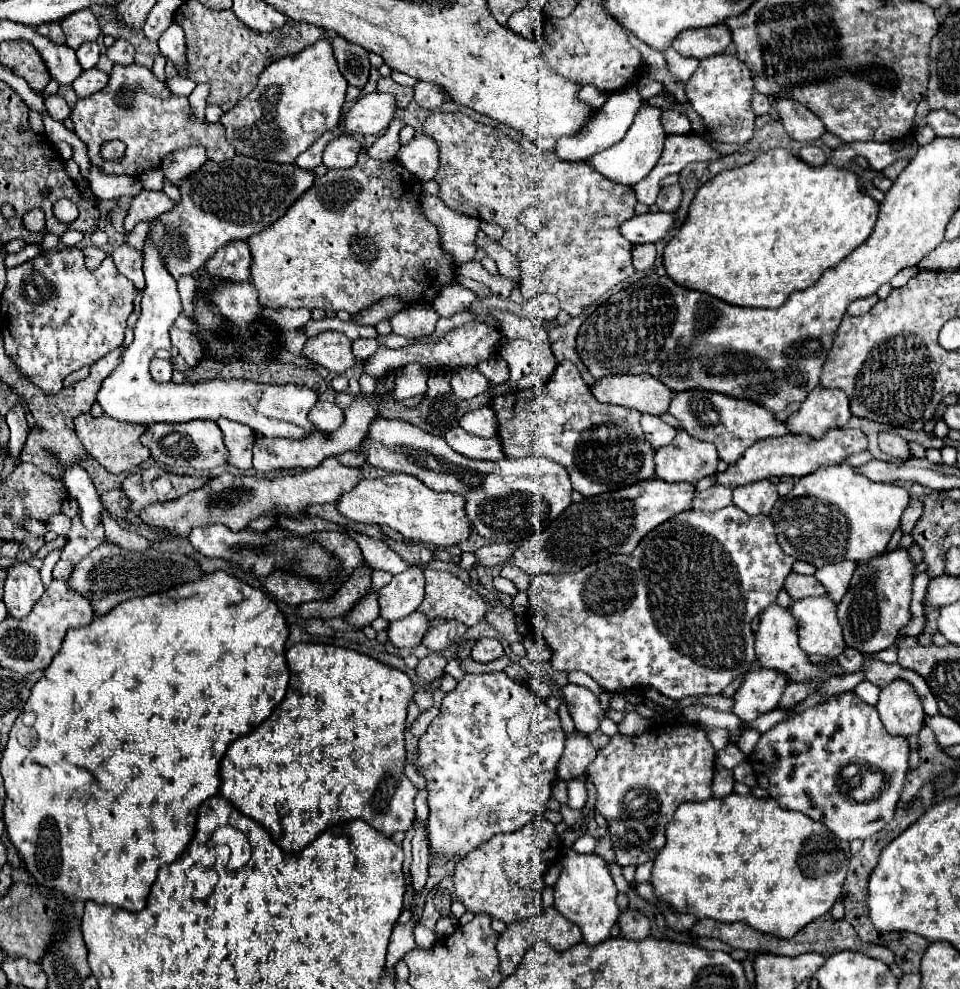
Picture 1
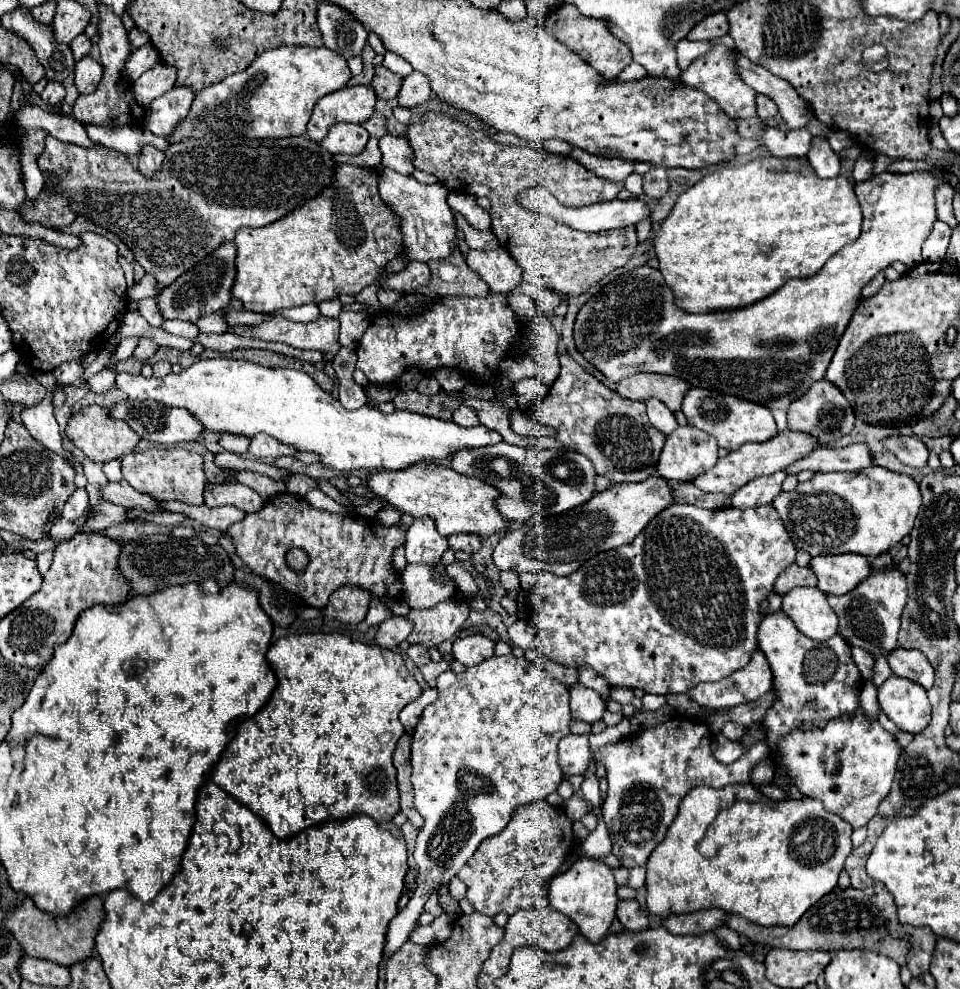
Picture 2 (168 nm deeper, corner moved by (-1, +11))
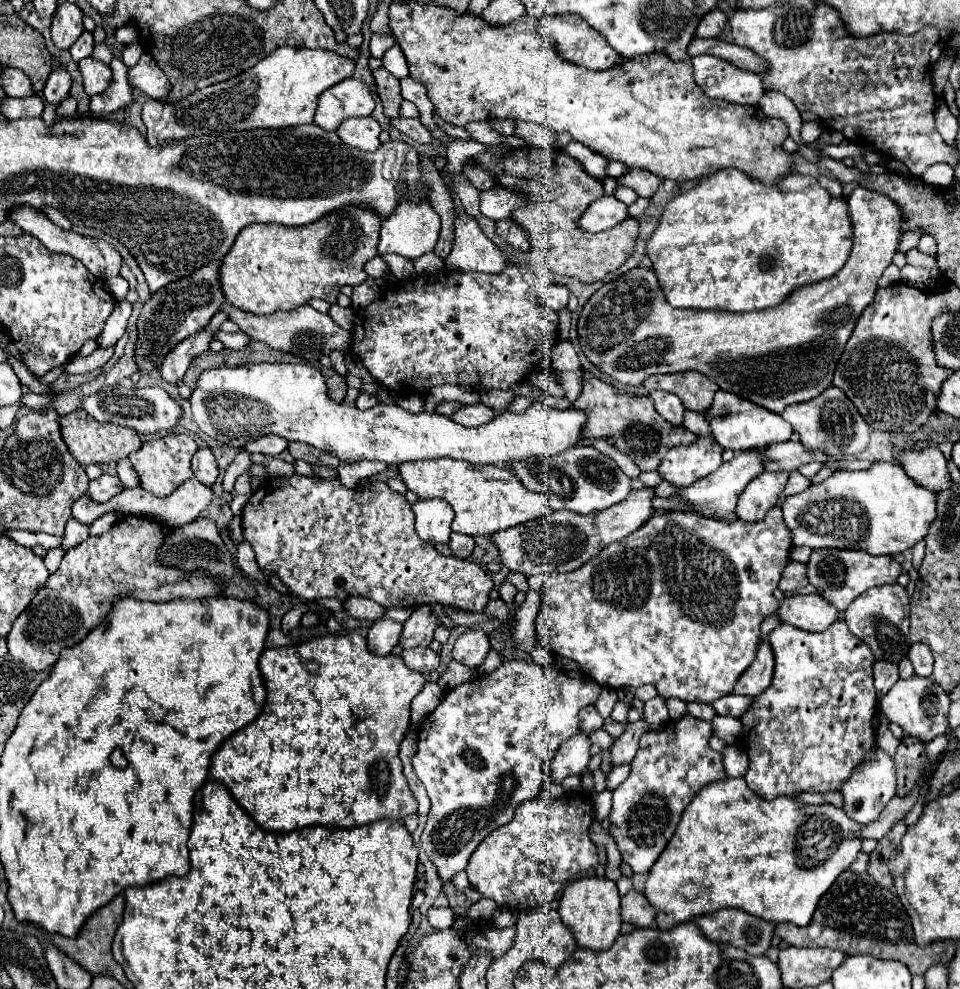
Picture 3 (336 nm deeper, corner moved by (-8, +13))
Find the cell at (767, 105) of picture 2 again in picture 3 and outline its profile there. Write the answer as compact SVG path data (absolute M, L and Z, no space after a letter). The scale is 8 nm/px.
M766 91L762 95L762 99L760 99L760 109L768 117L776 117L776 119L786 121L788 123L788 129L790 129L790 137L796 143L802 143L802 137L800 137L800 125L802 125L800 113L798 113L796 105L788 97L784 97L784 93Z

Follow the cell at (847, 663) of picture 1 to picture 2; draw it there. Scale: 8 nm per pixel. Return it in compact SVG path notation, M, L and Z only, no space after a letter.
M851 647L851 657L853 657L853 661L855 661L855 665L857 665L857 669L861 671L861 675L865 677L865 679L871 679L871 669L873 669L873 655L871 653L867 653L865 649L859 649L859 647Z

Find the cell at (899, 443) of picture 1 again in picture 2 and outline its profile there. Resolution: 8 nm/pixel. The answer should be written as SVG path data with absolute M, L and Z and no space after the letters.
M893 435L893 437L885 437L883 445L905 465L911 465L915 469L921 469L927 465L927 457L929 457L929 449L925 447L925 443L911 435Z

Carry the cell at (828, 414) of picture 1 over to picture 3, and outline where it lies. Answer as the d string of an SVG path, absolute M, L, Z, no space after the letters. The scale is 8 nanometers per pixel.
M838 387L826 389L826 393L822 393L822 397L816 397L814 401L804 401L786 407L782 417L794 427L794 431L800 435L800 443L808 451L820 451L830 457L838 457L838 455L856 455L864 451L868 445L868 433L870 433L868 423L862 419L854 403Z

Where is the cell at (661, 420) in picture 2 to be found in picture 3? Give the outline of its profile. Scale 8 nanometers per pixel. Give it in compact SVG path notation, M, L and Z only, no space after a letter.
M652 391L650 393L652 401L656 403L656 411L670 421L672 425L682 425L682 415L684 415L684 405L682 401L674 395L674 393L666 393L666 391Z

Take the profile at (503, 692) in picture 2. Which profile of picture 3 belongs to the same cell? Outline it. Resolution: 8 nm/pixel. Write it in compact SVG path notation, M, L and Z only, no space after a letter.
M504 661L494 673L478 677L478 679L472 679L468 683L462 683L462 685L458 685L458 687L454 687L454 689L450 689L446 693L444 701L422 723L422 731L418 733L418 753L412 759L414 771L416 771L418 779L424 783L424 787L428 791L428 797L432 801L432 807L430 807L430 813L428 813L428 823L424 827L424 833L422 833L422 847L426 851L426 855L432 859L432 863L438 867L442 883L452 881L454 873L466 869L470 855L480 845L480 841L488 833L492 833L494 829L510 823L512 817L514 817L516 807L522 801L534 799L542 791L542 785L548 781L548 773L546 773L546 763L544 761L558 749L558 745L562 745L562 741L566 741L568 737L578 733L578 711L582 707L590 705L590 701L598 701L600 691L602 691L602 687L596 685L594 681L586 679L586 677L568 677L566 673L562 673L558 669L546 669L546 667L540 667L536 663L526 663L526 661Z

